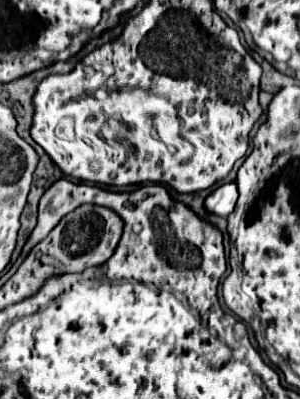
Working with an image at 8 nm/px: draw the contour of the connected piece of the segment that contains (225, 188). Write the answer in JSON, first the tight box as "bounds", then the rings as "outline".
{"bounds":[205,184,239,218],"outline":[[[223,184],[219,188],[215,188],[207,198],[205,198],[205,208],[207,212],[211,214],[217,214],[217,216],[223,216],[227,218],[235,204],[237,204],[237,198],[239,198],[239,190],[237,190],[237,184]]]}

